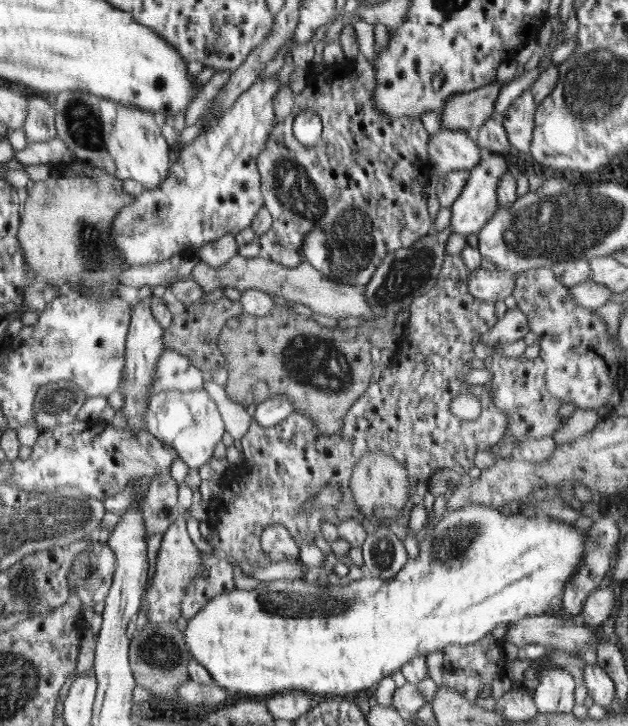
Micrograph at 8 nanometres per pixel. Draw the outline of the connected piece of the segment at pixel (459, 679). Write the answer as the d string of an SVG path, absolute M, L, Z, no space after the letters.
M488 633L486 638L470 644L448 645L437 652L426 655L427 676L432 677L436 686L446 685L446 687L459 692L468 700L474 702L486 686L492 686L494 678L498 674L506 674L508 663L506 662L506 652L502 638L494 638L492 633Z

